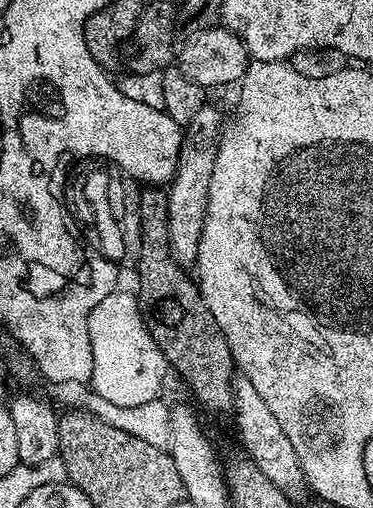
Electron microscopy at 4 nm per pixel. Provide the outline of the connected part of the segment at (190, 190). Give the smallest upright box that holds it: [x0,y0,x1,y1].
[167,105,221,268]

